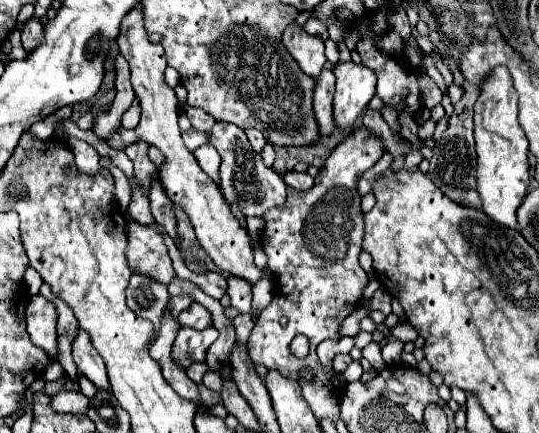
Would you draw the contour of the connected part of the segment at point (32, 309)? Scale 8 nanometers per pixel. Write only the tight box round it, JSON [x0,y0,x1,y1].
[27,293,57,361]

